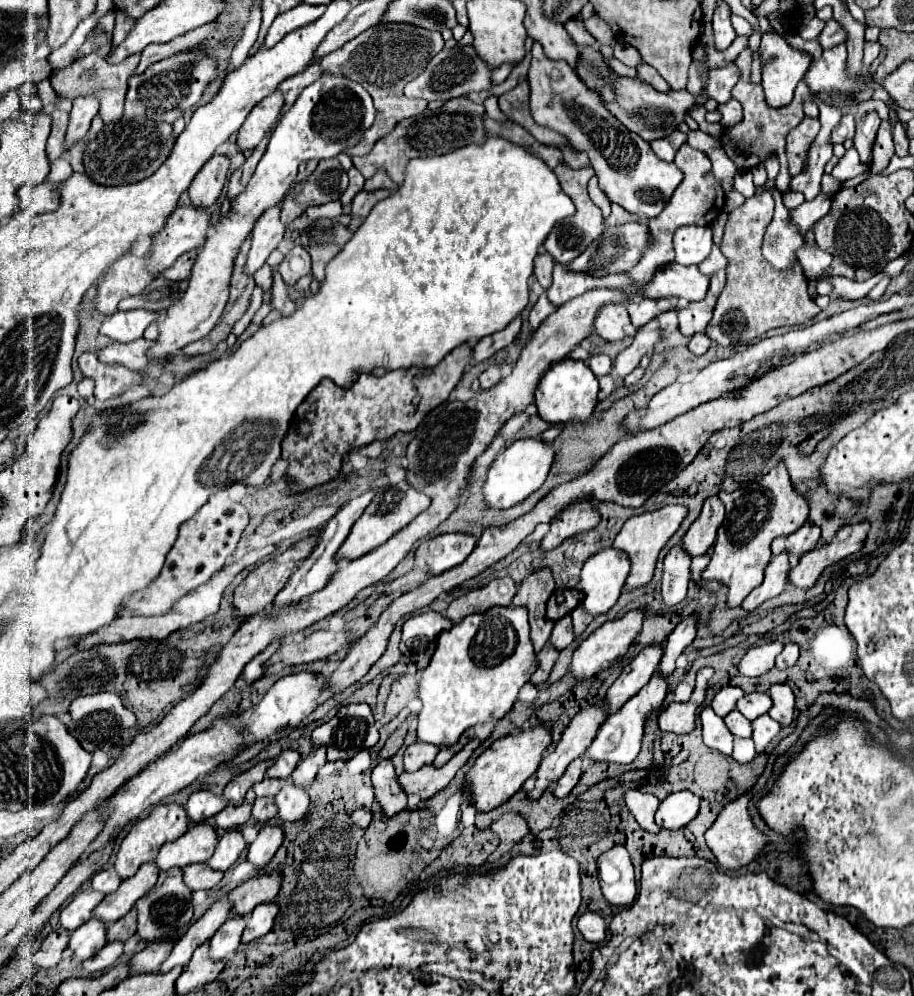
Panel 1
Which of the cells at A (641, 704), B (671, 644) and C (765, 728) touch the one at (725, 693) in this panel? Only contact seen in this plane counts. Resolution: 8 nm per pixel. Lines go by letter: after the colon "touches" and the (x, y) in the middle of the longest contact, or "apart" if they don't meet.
A: apart
B: apart
C: apart

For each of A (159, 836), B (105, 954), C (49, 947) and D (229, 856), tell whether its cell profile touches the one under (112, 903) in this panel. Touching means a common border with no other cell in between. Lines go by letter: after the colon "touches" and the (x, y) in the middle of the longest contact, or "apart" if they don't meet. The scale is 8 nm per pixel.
A: touches (138, 869)
B: apart
C: apart
D: apart

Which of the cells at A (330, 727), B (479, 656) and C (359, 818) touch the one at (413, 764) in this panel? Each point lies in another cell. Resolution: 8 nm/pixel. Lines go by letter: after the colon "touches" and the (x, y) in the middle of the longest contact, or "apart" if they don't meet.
A: apart
B: touches (428, 743)
C: apart

